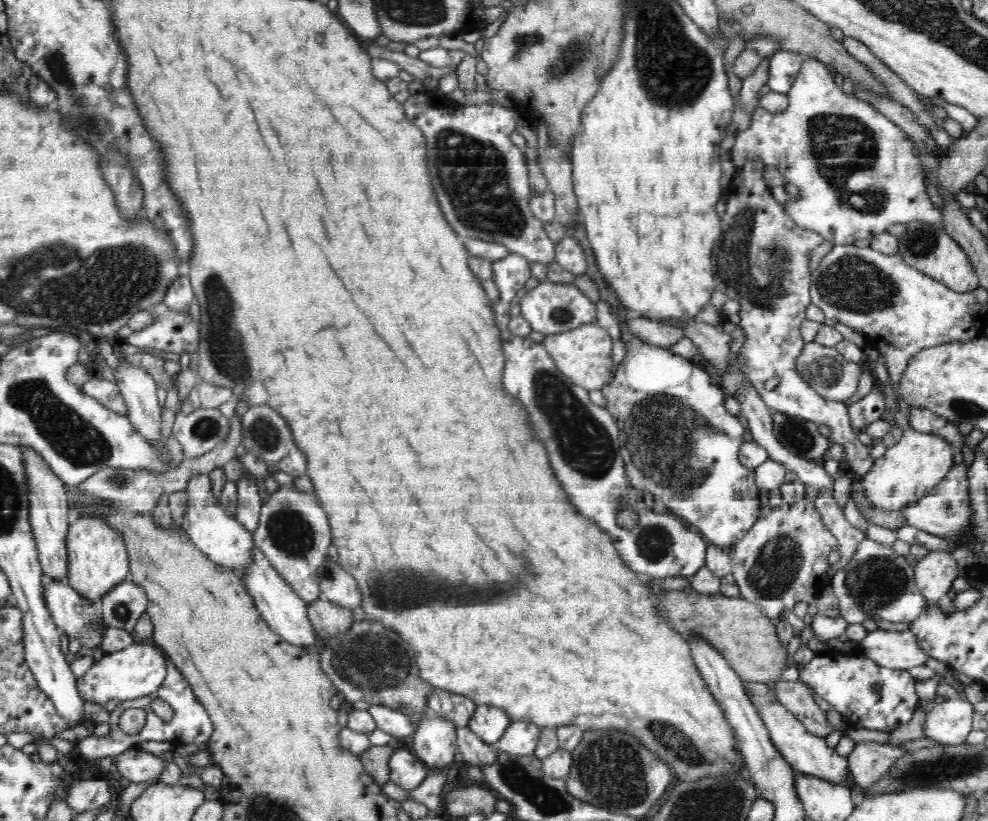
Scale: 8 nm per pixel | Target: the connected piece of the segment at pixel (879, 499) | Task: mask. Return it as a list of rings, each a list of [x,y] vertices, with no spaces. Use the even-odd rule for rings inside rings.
[[[899,401],[899,409],[893,421],[902,428],[902,438],[888,450],[882,458],[874,461],[867,475],[862,476],[863,493],[869,506],[874,510],[902,510],[904,506],[924,498],[935,486],[945,478],[949,468],[954,466],[952,445],[942,436],[932,433],[918,432],[909,424],[910,405]]]

